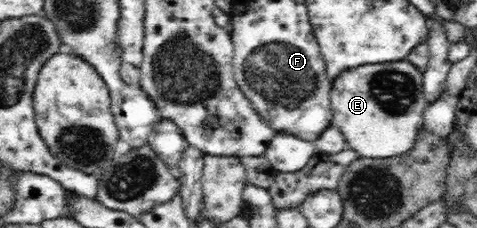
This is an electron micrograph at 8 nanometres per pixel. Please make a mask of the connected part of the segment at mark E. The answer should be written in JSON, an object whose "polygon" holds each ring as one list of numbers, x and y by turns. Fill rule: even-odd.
{"polygon":[[401,59,401,61,387,61,385,63,361,64,357,67,342,71,332,81,332,88,330,91,330,100,333,110,332,125,339,127,347,140,350,148,358,151,361,158,377,158,377,157,393,157,401,155,413,149,417,136,424,125,424,111,427,109,427,102,425,101,424,85,423,85,423,70,419,69,413,62,408,59]]}

